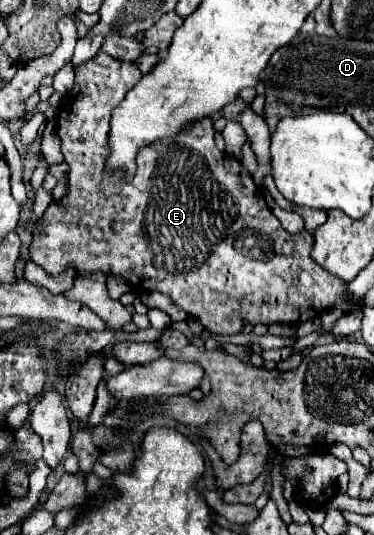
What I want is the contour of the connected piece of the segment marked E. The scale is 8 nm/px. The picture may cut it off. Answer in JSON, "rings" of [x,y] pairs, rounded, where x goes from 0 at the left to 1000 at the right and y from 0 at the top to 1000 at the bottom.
{"rings":[[[265,95],[254,107],[227,114],[222,121],[201,125],[195,133],[201,133],[201,159],[195,159],[195,166],[184,174],[174,174],[174,181],[163,181],[158,222],[152,222],[152,249],[163,256],[163,282],[174,290],[174,305],[184,308],[184,342],[179,342],[184,361],[163,376],[142,376],[131,383],[131,391],[120,394],[120,402],[115,402],[115,409],[104,417],[115,436],[88,439],[88,454],[78,458],[78,484],[88,492],[110,495],[136,514],[158,514],[163,507],[179,503],[184,492],[201,495],[211,514],[238,514],[238,510],[254,510],[254,507],[275,507],[275,510],[291,510],[291,514],[318,514],[366,544],[425,544],[425,548],[452,551],[463,566],[473,566],[511,593],[537,600],[537,607],[548,615],[559,615],[570,622],[602,622],[602,626],[644,622],[644,615],[660,604],[671,604],[671,607],[682,607],[682,604],[703,604],[703,607],[767,604],[767,607],[778,607],[778,604],[789,604],[789,607],[799,607],[799,604],[816,604],[826,596],[853,593],[858,585],[869,585],[885,574],[901,574],[901,570],[922,566],[922,555],[928,555],[922,525],[906,525],[880,507],[864,507],[864,499],[842,495],[842,488],[826,477],[832,462],[837,462],[837,439],[826,432],[805,432],[794,439],[778,439],[751,424],[746,409],[725,398],[725,391],[709,379],[709,368],[693,361],[687,346],[676,342],[671,323],[628,293],[618,293],[618,290],[607,290],[607,286],[596,286],[596,282],[586,282],[575,275],[575,264],[570,264],[575,241],[570,241],[564,222],[543,219],[543,222],[532,222],[532,226],[521,226],[511,234],[495,234],[468,260],[420,260],[398,275],[372,279],[366,297],[361,297],[366,320],[361,320],[350,338],[334,335],[329,320],[286,320],[281,308],[286,308],[286,293],[291,293],[291,215],[334,183],[345,166],[377,148],[377,133],[366,129],[361,118],[318,114],[318,110],[307,110],[307,107],[297,107],[297,103],[275,99],[275,95]]]}

